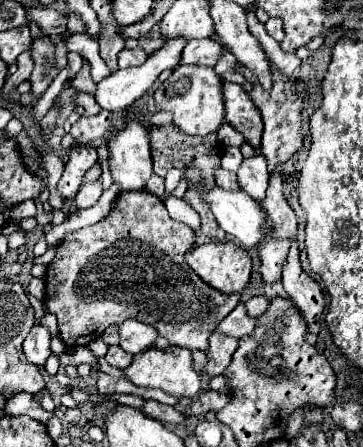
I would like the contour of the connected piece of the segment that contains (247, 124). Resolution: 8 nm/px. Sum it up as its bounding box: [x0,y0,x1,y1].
[223,81,263,149]

